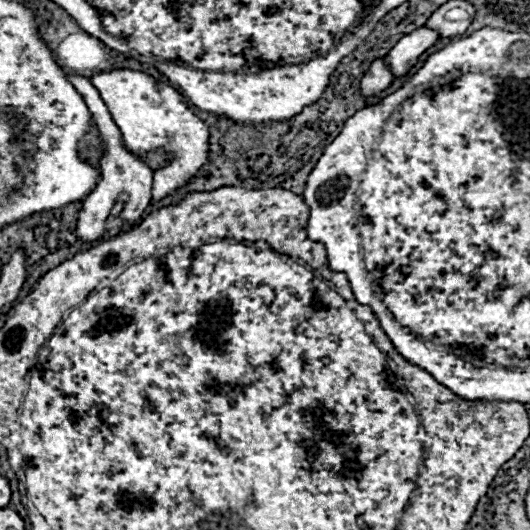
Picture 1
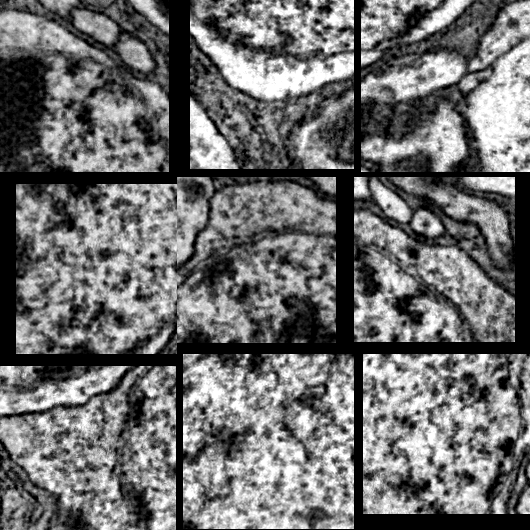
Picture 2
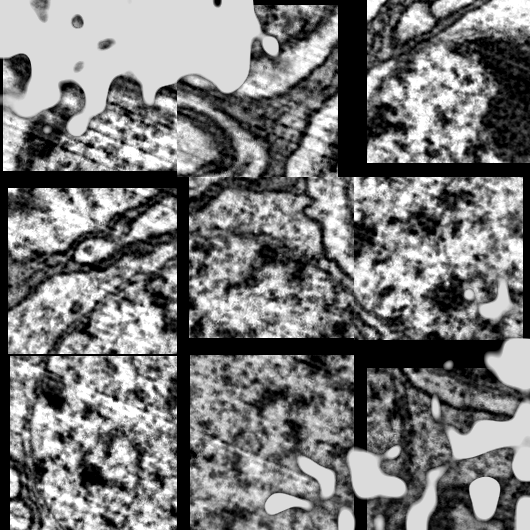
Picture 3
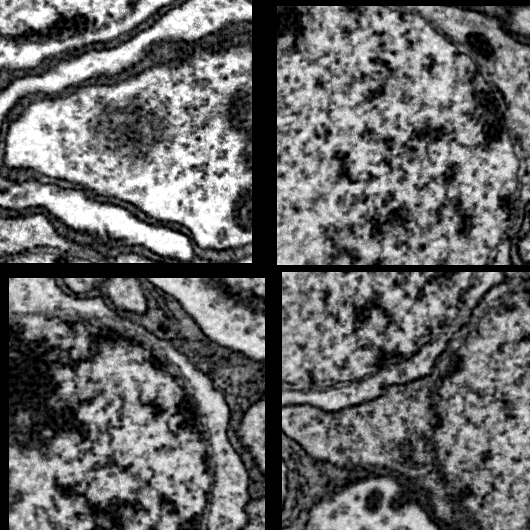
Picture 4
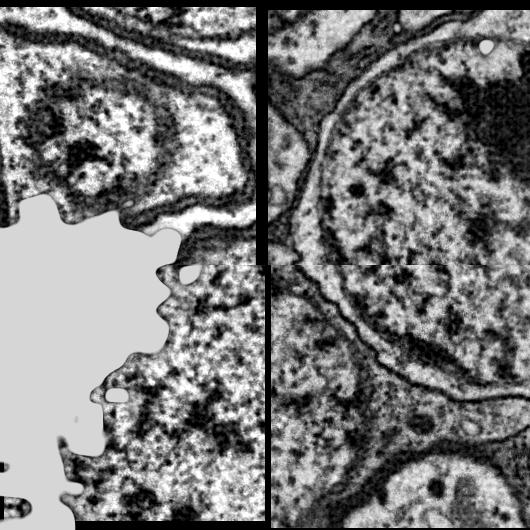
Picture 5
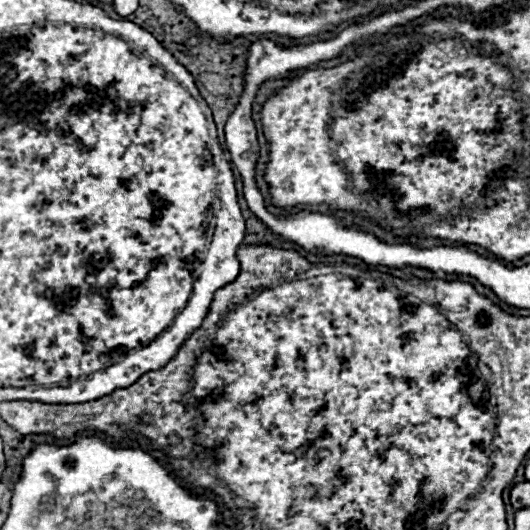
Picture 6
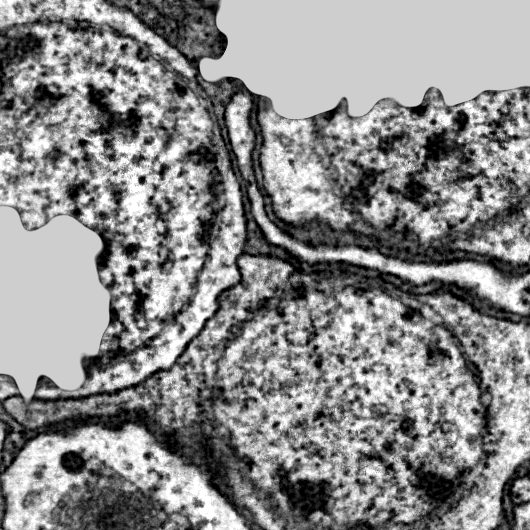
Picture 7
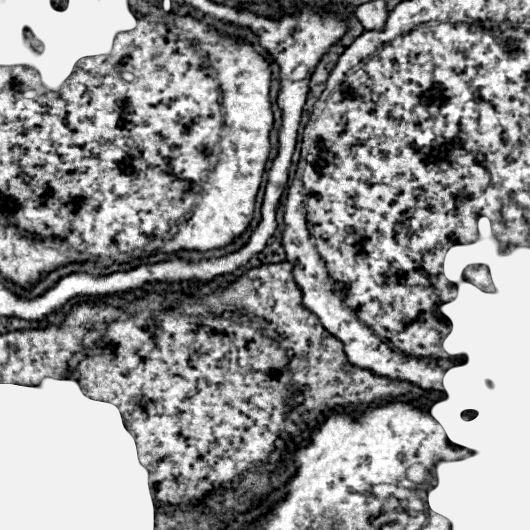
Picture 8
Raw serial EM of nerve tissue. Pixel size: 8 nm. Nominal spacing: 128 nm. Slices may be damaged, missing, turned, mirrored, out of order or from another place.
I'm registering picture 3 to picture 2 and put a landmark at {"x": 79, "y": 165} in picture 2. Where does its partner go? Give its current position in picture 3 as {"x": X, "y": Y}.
{"x": 455, "y": 156}

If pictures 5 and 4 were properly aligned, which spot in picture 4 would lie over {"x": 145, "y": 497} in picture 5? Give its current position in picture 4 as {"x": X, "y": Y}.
{"x": 398, "y": 248}

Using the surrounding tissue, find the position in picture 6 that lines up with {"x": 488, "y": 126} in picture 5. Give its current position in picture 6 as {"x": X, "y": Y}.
{"x": 43, "y": 116}

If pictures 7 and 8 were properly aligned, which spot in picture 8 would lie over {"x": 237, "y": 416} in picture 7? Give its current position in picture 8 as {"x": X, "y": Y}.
{"x": 292, "y": 416}

